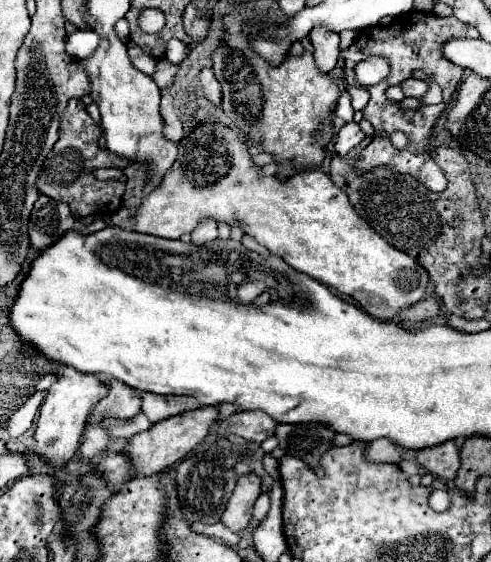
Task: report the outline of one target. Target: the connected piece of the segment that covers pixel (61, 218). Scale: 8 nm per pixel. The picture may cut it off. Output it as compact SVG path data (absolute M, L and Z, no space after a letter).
M39 195L29 221L31 245L35 249L49 247L51 243L57 241L57 237L73 229L73 225L75 225L75 217L71 215L69 205L57 203L47 195Z

